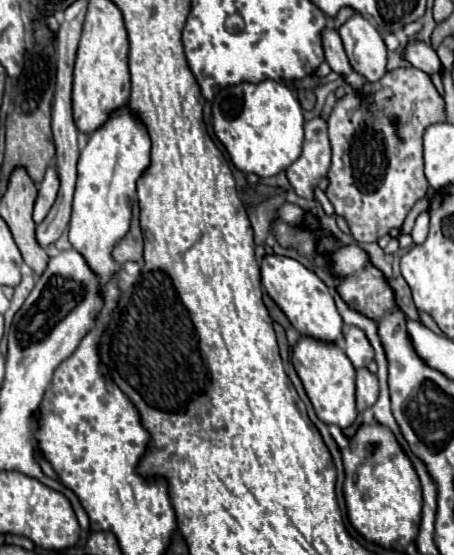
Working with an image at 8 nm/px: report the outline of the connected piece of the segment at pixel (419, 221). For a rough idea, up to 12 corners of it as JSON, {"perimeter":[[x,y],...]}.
{"perimeter":[[428,212],[416,218],[412,240],[422,244],[428,236]]}

